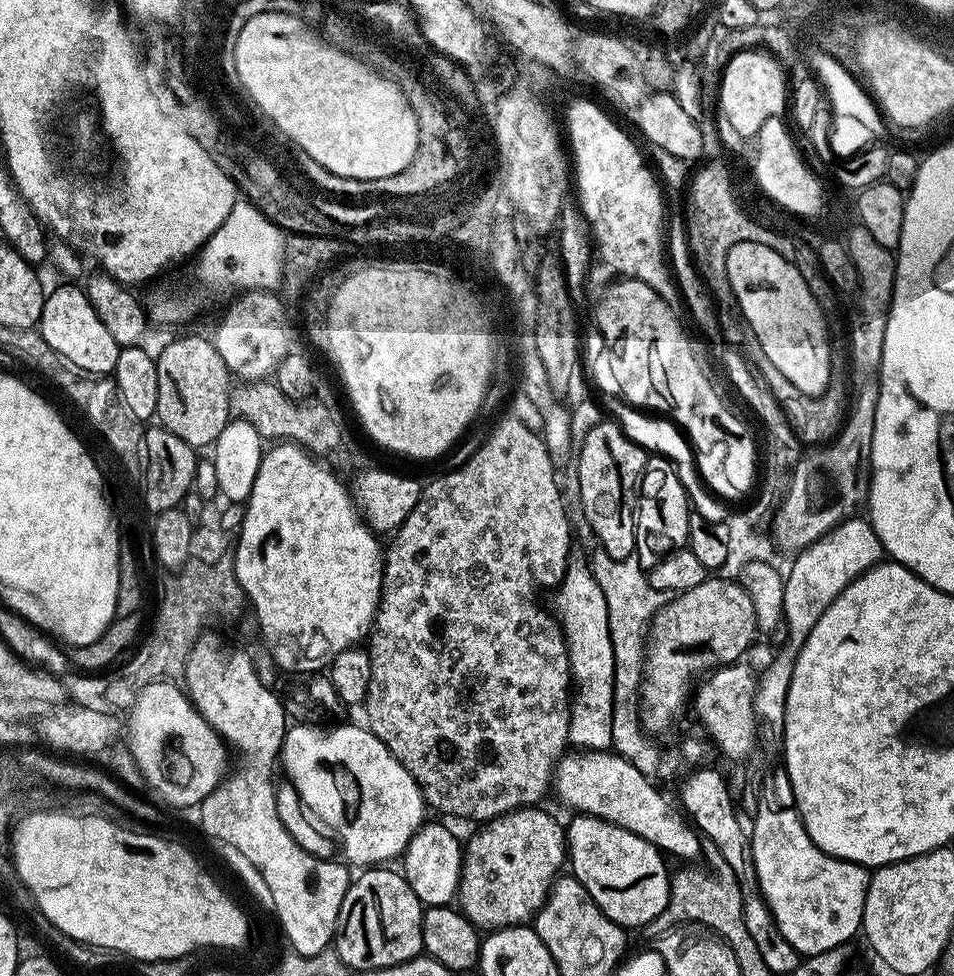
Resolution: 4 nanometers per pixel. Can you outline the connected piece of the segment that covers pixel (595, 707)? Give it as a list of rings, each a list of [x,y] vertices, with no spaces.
[[[579,547],[571,549],[567,570],[561,580],[554,598],[554,614],[564,631],[568,644],[569,671],[574,683],[574,693],[571,705],[571,724],[568,731],[569,743],[578,750],[609,751],[613,742],[611,723],[613,722],[613,680],[614,680],[614,650],[610,640],[609,610],[606,608],[606,598],[598,585],[597,578],[591,570],[586,556],[582,556]]]

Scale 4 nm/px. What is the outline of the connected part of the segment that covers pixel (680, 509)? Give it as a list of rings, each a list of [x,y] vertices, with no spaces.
[[[659,454],[648,457],[644,465],[644,479],[640,481],[638,489],[638,511],[636,514],[636,550],[634,555],[640,559],[640,565],[645,570],[651,570],[670,554],[681,551],[688,542],[688,517],[690,515],[690,492],[686,489],[685,481],[681,480],[670,460],[664,459]]]

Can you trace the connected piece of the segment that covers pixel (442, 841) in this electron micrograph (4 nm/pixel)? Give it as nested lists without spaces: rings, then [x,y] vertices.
[[[425,822],[410,838],[402,857],[402,875],[414,890],[421,905],[430,908],[443,908],[457,899],[460,891],[460,871],[464,861],[462,840],[459,840],[444,824]]]

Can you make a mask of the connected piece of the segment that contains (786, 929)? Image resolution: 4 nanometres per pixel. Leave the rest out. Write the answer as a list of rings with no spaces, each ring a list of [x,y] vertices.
[[[765,787],[757,814],[751,817],[754,870],[760,892],[782,938],[801,957],[807,958],[847,945],[847,940],[861,931],[870,872],[863,864],[840,860],[821,850],[804,829],[799,812],[790,806],[789,793],[785,789],[784,792],[780,788]]]

